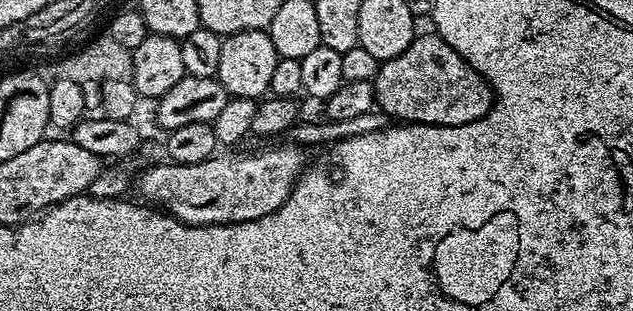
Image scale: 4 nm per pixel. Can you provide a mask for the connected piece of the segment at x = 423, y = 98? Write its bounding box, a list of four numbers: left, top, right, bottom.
[375,33,493,127]

